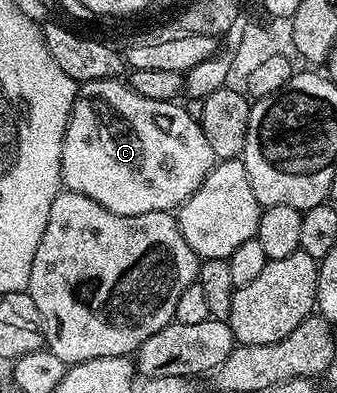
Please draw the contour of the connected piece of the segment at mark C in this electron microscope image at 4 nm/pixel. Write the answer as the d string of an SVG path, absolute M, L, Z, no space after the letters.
M122 79L84 80L78 85L61 146L62 187L101 202L113 214L149 214L178 209L197 191L217 161L199 122L189 118L182 103L145 98Z

